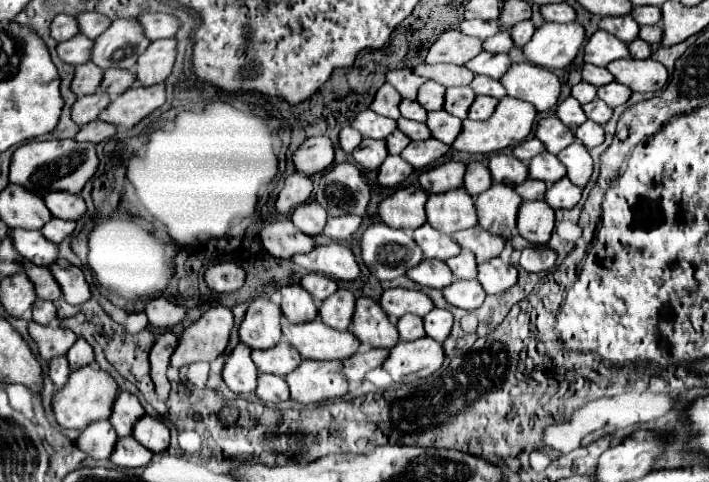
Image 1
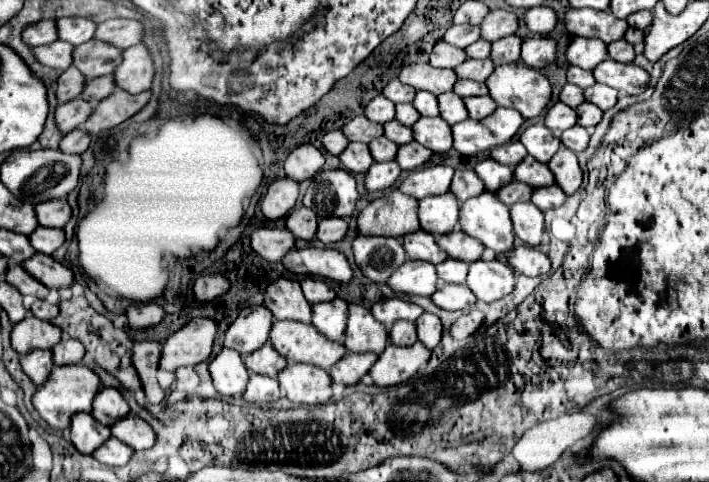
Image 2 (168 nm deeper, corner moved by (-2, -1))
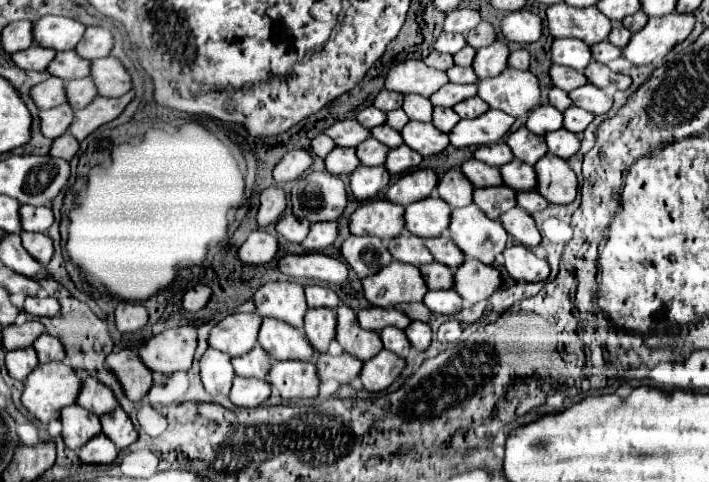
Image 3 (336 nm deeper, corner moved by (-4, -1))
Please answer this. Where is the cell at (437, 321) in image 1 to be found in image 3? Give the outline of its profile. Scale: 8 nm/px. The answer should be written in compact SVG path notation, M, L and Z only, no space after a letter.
M413 320L407 328L405 328L405 334L409 338L409 342L419 348L419 350L427 350L429 344L431 344L431 326L427 322L421 322L421 320Z

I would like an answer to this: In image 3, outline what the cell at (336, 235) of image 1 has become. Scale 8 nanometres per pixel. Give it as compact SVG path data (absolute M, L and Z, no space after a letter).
M325 222L325 224L311 224L309 236L303 240L303 248L305 250L325 250L327 246L331 246L337 238L337 222Z

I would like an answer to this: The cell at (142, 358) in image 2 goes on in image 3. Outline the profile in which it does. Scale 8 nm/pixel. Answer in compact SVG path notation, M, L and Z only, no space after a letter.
M125 348L125 350L111 352L107 358L107 364L121 380L123 390L131 402L141 402L149 394L153 386L151 370L143 364L143 360L135 350Z

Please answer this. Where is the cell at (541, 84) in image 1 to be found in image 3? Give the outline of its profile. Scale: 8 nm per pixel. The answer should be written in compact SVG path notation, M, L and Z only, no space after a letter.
M505 68L499 76L485 78L479 84L479 96L495 110L503 110L511 116L525 116L541 100L541 86L533 72Z

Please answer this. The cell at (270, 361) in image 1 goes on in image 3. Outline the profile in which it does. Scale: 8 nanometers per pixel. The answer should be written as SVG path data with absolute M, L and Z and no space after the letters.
M255 346L245 356L233 358L233 368L235 368L235 374L237 376L267 378L271 366L273 366L273 360L271 360L271 356L261 346Z

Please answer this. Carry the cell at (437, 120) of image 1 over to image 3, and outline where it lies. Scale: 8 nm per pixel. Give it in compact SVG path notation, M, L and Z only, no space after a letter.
M413 120L401 130L401 136L409 148L421 152L423 156L439 154L449 146L449 136L435 128L431 122Z

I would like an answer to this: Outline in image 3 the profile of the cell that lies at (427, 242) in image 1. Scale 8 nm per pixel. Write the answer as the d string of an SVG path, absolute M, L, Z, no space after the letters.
M401 234L389 242L389 252L393 252L395 260L407 262L407 264L429 264L433 262L433 254L425 246L425 240L411 234Z

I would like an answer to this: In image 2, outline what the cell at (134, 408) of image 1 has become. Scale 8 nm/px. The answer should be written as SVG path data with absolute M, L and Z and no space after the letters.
M101 388L101 392L95 394L95 404L91 410L91 416L99 420L103 426L113 424L115 420L127 416L129 404L121 396L119 390L115 388Z

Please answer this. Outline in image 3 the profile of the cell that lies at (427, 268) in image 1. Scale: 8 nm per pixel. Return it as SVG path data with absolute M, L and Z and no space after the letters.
M393 260L375 276L363 278L365 298L373 306L397 306L403 302L421 302L429 290L419 268Z

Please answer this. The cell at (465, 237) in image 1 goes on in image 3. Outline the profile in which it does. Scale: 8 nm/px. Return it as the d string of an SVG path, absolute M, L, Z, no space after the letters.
M441 234L437 238L429 238L427 242L427 248L431 250L433 258L449 268L457 268L465 262L465 254L457 248L457 244L453 244L451 236L449 234Z

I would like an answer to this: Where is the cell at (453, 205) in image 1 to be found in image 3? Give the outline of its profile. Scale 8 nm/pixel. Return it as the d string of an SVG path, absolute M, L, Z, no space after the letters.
M439 196L413 202L405 208L405 228L421 238L441 236L449 228L451 208Z

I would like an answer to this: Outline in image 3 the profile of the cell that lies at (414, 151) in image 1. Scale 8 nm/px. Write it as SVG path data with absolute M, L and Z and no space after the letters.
M405 144L399 146L399 148L393 148L389 150L389 156L387 156L387 168L391 174L403 174L411 168L417 168L421 164L423 156L419 152L415 152L413 148L407 148Z

